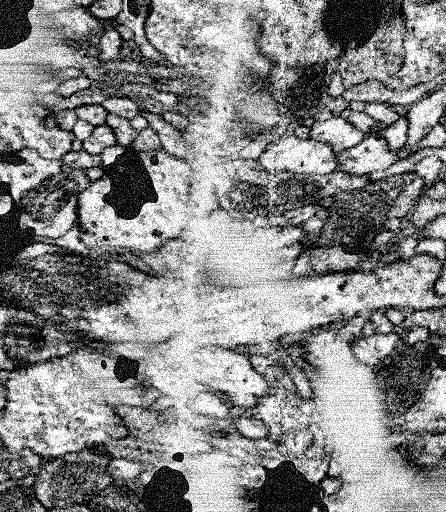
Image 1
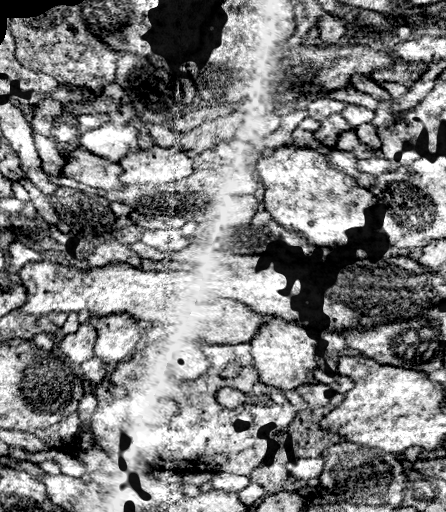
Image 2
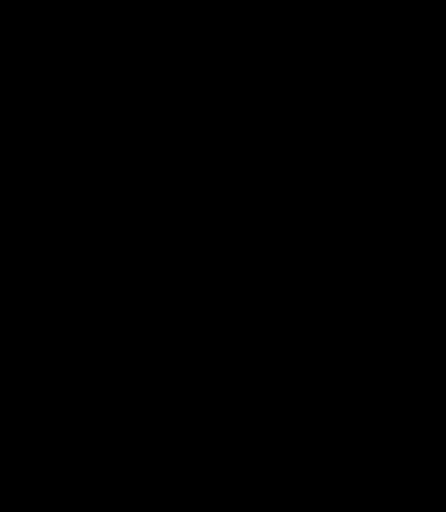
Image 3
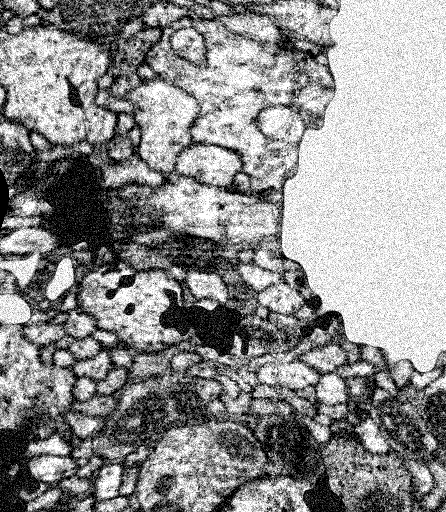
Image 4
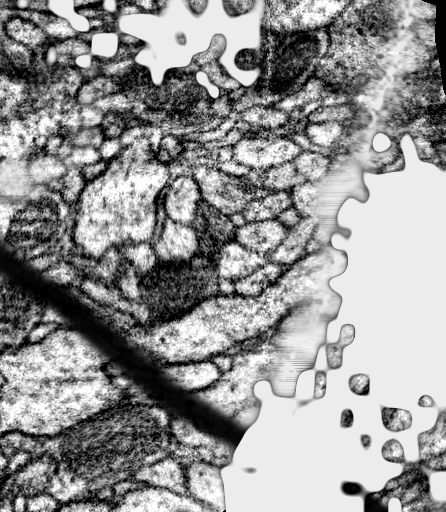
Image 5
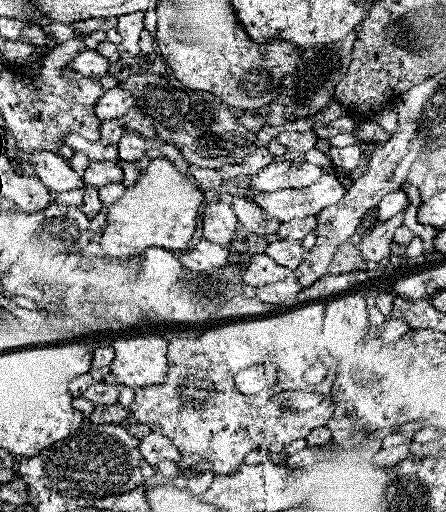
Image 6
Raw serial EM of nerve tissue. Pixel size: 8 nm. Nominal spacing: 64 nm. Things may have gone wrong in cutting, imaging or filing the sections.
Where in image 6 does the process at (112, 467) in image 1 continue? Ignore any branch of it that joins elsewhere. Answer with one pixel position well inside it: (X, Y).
(156, 447)

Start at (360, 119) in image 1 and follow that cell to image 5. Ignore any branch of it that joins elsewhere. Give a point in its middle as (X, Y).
(340, 112)

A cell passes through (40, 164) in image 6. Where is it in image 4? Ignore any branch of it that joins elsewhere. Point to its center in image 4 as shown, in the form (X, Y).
(41, 334)

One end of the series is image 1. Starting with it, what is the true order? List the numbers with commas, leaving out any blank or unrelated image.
1, 2, 4, 5, 6

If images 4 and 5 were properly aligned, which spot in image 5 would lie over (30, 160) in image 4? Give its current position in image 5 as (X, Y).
(23, 320)

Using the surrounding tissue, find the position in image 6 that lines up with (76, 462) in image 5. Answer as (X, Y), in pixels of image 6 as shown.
(54, 485)

